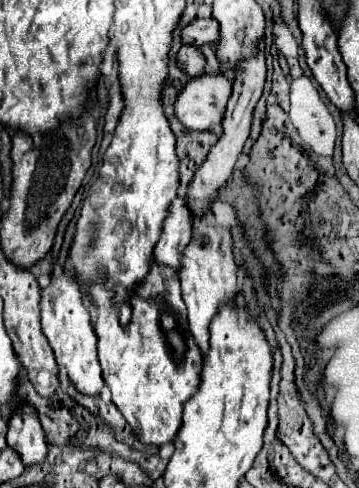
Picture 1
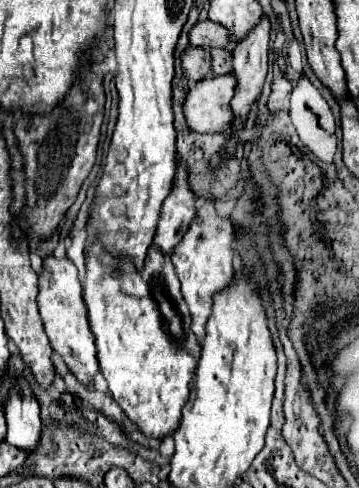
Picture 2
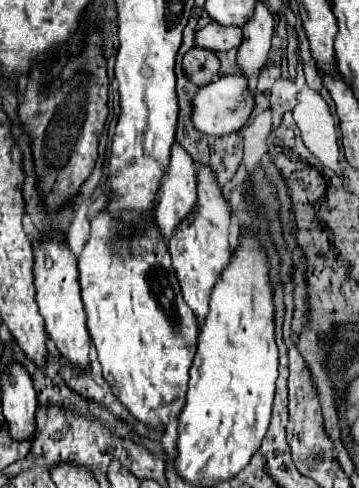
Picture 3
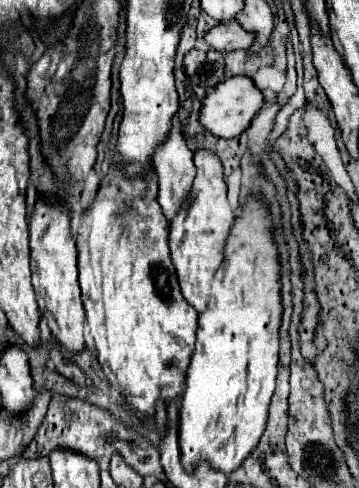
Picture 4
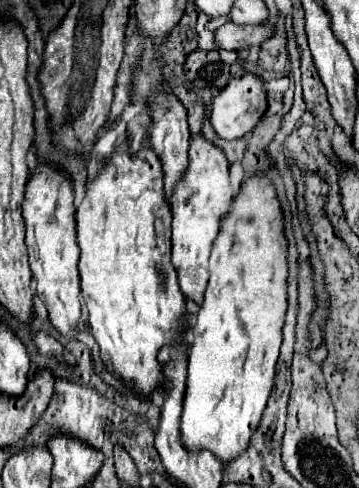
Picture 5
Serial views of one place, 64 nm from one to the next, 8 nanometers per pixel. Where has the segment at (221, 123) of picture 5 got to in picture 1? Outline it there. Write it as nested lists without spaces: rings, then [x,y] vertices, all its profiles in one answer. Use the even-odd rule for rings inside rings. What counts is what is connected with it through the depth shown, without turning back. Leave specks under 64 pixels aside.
[[[200,74],[196,78],[190,78],[186,86],[178,92],[174,102],[174,114],[176,118],[192,130],[210,130],[212,124],[220,122],[220,116],[224,114],[226,102],[232,92],[232,80],[224,74]]]

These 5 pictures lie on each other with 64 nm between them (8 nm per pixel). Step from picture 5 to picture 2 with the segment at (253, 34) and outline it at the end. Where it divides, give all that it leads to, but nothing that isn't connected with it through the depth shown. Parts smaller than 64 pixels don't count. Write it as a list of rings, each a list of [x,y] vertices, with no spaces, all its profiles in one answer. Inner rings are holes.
[[[202,20],[192,26],[188,40],[190,40],[190,46],[226,48],[228,46],[228,32],[224,32],[224,26],[212,22],[212,20]]]

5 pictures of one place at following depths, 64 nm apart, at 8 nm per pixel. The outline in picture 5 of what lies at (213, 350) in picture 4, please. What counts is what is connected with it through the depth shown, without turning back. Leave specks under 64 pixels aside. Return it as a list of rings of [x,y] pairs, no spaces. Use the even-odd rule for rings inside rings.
[[[254,176],[242,184],[240,194],[232,200],[230,214],[222,220],[222,230],[210,256],[210,282],[204,292],[204,304],[192,324],[192,346],[188,350],[188,378],[180,426],[182,442],[188,452],[210,450],[222,464],[230,464],[246,452],[274,386],[286,314],[286,276],[288,264],[280,202],[276,200],[276,190],[270,182]]]

